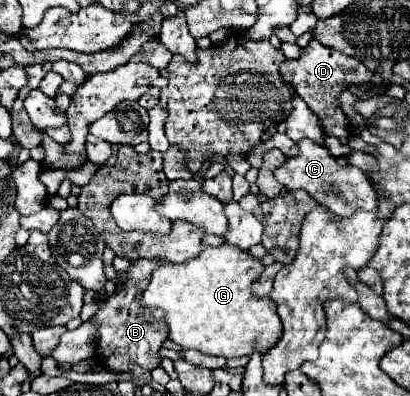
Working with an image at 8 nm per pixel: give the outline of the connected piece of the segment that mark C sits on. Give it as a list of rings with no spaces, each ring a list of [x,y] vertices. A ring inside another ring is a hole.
[[[302,139],[298,143],[300,153],[296,157],[286,159],[286,163],[274,171],[274,177],[286,187],[286,189],[304,189],[310,197],[318,199],[318,203],[322,203],[324,207],[328,207],[334,215],[338,217],[346,217],[358,209],[364,211],[374,211],[378,207],[378,195],[372,187],[372,183],[368,181],[368,177],[364,177],[364,173],[354,167],[354,165],[338,165],[336,159],[330,155],[330,151],[322,145],[312,143],[310,139]],[[366,181],[366,207],[354,207],[354,187],[358,187],[358,183]]]

